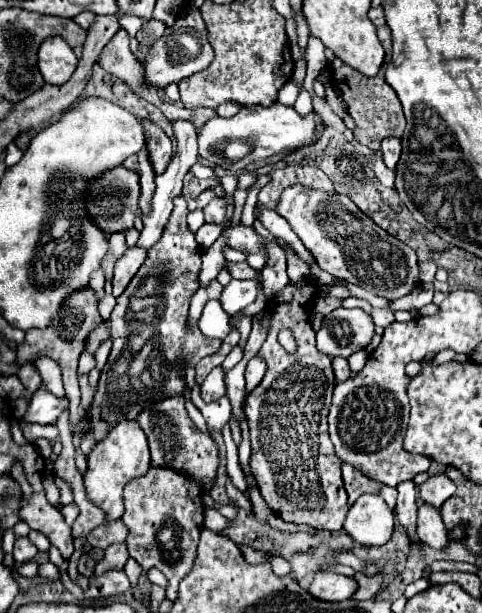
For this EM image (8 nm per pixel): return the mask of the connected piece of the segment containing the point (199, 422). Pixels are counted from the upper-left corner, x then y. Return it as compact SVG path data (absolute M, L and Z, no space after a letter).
M185 393L184 395L186 398L185 406L189 414L189 417L193 420L193 422L195 422L196 426L200 430L207 432L208 426L206 424L206 420L202 416L201 412L194 406L192 401L190 400L189 393Z

